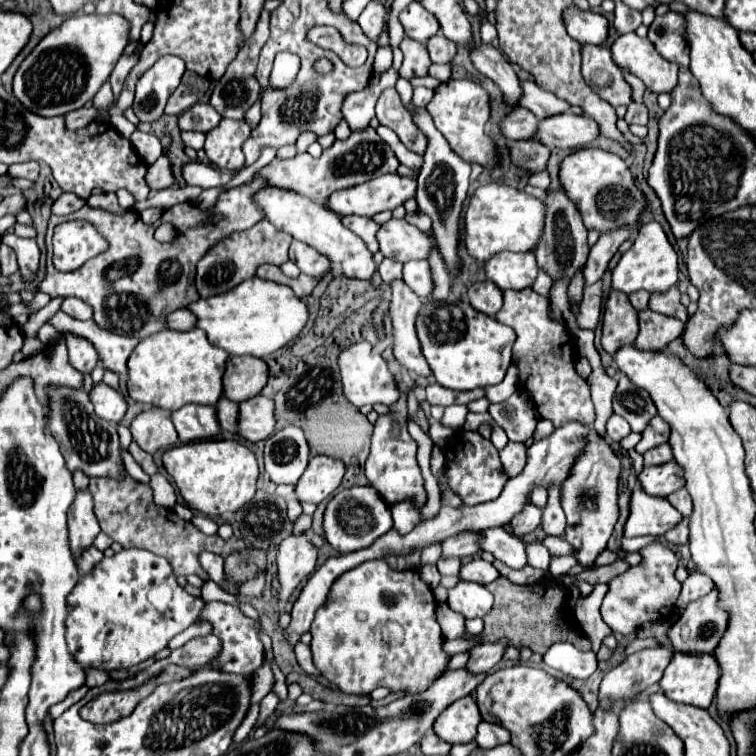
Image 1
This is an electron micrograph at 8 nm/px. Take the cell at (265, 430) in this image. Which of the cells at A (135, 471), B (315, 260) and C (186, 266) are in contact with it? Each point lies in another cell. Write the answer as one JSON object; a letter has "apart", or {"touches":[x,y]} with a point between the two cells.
{"A":"apart","B":"apart","C":"apart"}

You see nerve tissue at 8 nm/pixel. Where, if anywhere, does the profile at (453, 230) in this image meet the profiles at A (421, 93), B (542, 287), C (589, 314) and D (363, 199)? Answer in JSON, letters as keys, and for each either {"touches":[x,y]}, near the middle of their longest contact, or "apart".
{"A":{"touches":[418,105]},"B":"apart","C":"apart","D":{"touches":[416,186]}}

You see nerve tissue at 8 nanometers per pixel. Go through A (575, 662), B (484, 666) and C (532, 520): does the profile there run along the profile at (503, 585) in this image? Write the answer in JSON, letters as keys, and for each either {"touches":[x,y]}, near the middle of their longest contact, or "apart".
{"A":{"touches":[567,641]},"B":{"touches":[498,640]},"C":"apart"}

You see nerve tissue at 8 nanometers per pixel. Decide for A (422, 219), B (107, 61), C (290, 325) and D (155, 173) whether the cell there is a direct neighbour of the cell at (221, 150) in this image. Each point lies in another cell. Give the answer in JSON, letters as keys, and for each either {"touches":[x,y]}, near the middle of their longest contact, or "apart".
{"A":"apart","B":"apart","C":"apart","D":"apart"}

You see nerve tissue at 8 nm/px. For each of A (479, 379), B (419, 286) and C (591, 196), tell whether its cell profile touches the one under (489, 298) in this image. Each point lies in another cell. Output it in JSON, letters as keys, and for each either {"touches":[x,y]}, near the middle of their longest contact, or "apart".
{"A":{"touches":[478,309]},"B":"apart","C":"apart"}

